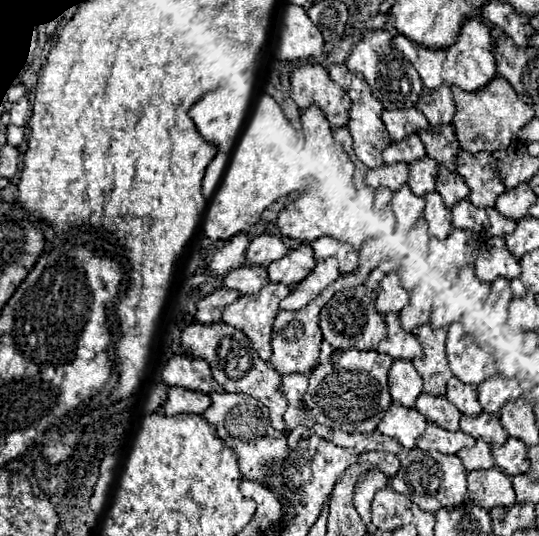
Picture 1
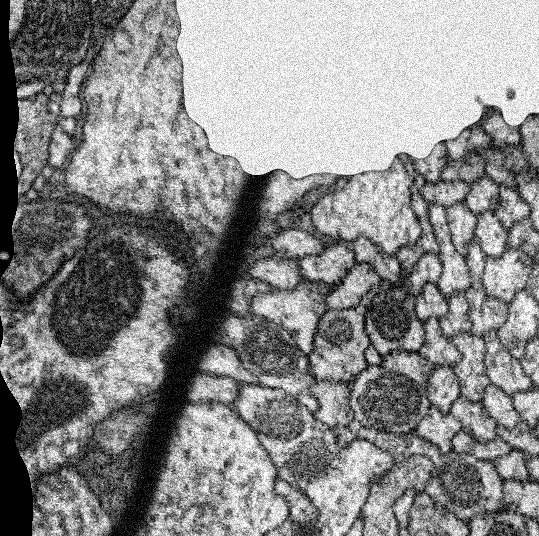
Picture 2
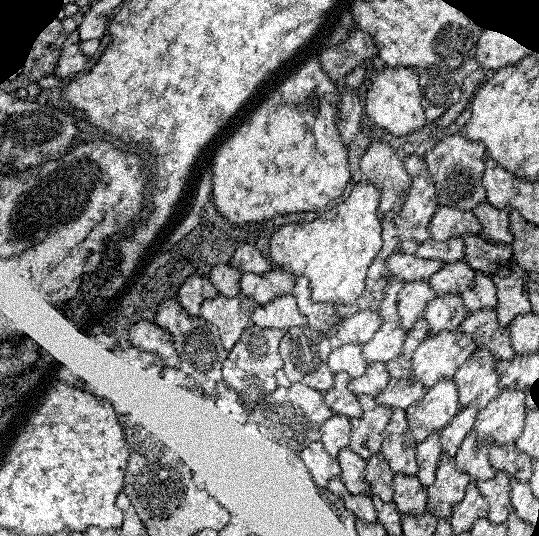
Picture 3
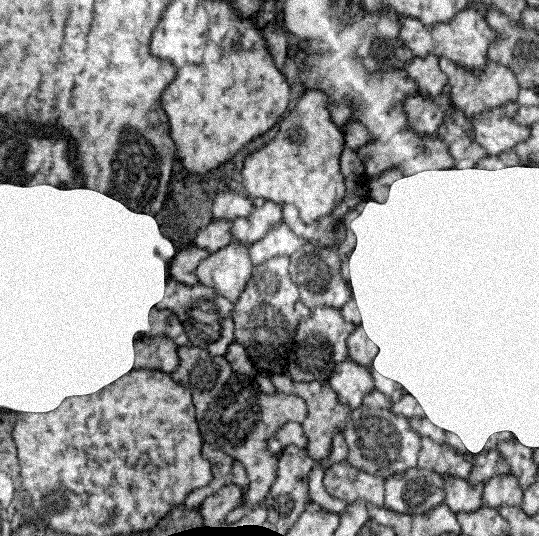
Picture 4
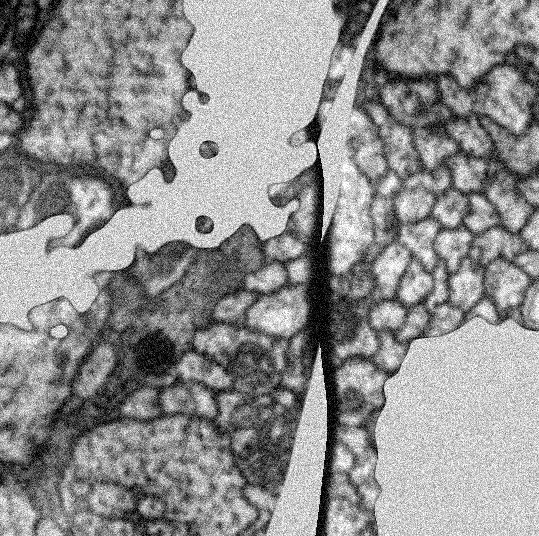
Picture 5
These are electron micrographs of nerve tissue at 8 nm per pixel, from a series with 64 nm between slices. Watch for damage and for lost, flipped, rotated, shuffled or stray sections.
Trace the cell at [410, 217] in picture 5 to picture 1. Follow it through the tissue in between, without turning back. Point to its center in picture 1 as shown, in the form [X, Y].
[394, 177]

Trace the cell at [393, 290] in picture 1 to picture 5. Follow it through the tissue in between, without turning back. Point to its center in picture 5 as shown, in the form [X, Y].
[386, 314]

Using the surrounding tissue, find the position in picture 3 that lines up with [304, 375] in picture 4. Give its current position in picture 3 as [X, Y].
[276, 436]

